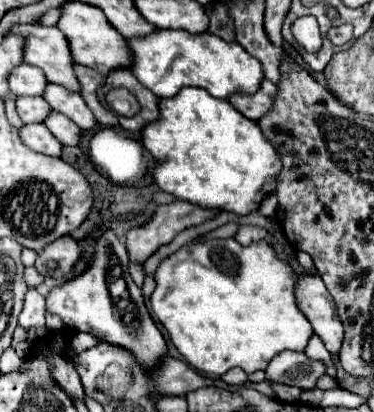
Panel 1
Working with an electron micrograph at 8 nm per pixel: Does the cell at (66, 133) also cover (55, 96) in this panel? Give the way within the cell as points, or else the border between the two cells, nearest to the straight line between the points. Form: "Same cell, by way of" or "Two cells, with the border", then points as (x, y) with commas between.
Two cells, with the border (52, 111), (58, 111), (59, 113), (66, 115), (67, 117), (69, 117), (70, 120), (73, 120), (82, 129), (82, 131)

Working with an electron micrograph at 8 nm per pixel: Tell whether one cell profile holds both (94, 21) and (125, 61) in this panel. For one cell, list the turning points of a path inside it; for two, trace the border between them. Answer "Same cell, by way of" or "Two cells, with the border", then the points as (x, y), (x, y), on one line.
Same cell, by way of (110, 37)

